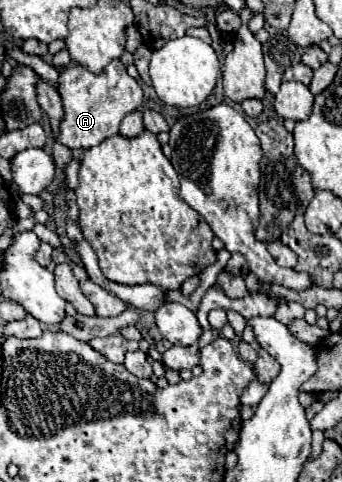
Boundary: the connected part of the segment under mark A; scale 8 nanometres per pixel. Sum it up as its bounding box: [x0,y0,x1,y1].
[55,60,143,150]

